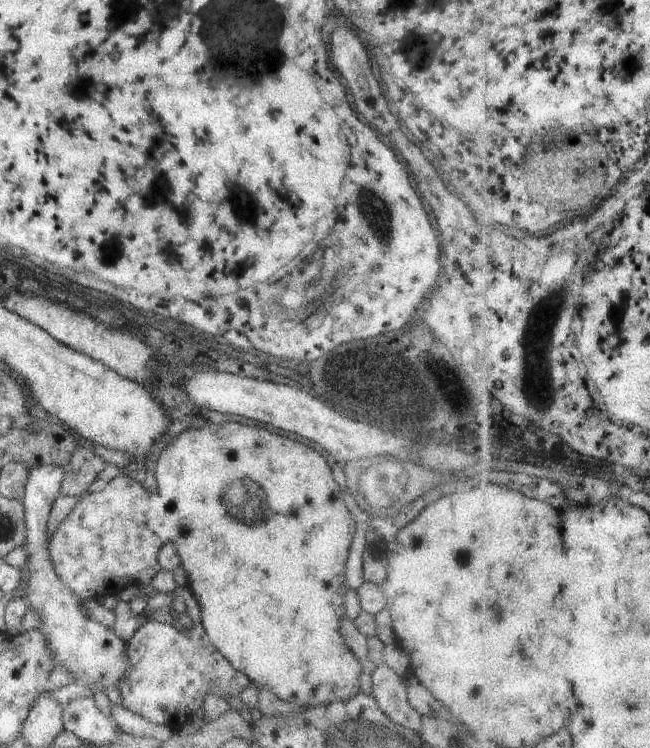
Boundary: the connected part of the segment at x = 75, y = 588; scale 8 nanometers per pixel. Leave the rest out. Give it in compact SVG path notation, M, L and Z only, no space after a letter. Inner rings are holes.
M123 474L107 482L101 491L81 495L70 514L58 525L50 543L51 561L58 578L80 599L99 600L132 585L151 584L161 570L157 556L163 543L146 527L150 496L136 479Z

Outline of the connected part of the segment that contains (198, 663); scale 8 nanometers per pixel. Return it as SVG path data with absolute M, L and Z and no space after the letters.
M185 621L172 624L158 624L149 622L137 629L130 640L126 642L127 659L129 660L129 671L119 680L117 686L120 690L120 705L124 708L140 714L151 723L164 724L170 727L174 732L178 732L192 718L196 712L203 708L203 702L206 696L214 693L216 696L238 697L238 694L247 686L250 686L251 680L238 672L232 665L211 646L207 639L206 632L198 623Z

